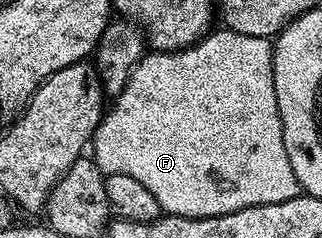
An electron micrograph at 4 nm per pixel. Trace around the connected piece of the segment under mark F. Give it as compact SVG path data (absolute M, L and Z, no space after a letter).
M221 27L218 33L210 31L201 40L186 49L172 51L149 51L134 67L121 94L108 106L97 130L93 133L91 156L106 175L131 175L143 183L155 199L159 199L162 210L174 217L218 217L247 207L259 207L267 203L283 203L298 196L299 186L295 171L291 171L291 159L287 159L287 143L283 143L283 123L279 119L279 107L275 103L275 79L273 78L273 46L270 38L237 34Z

